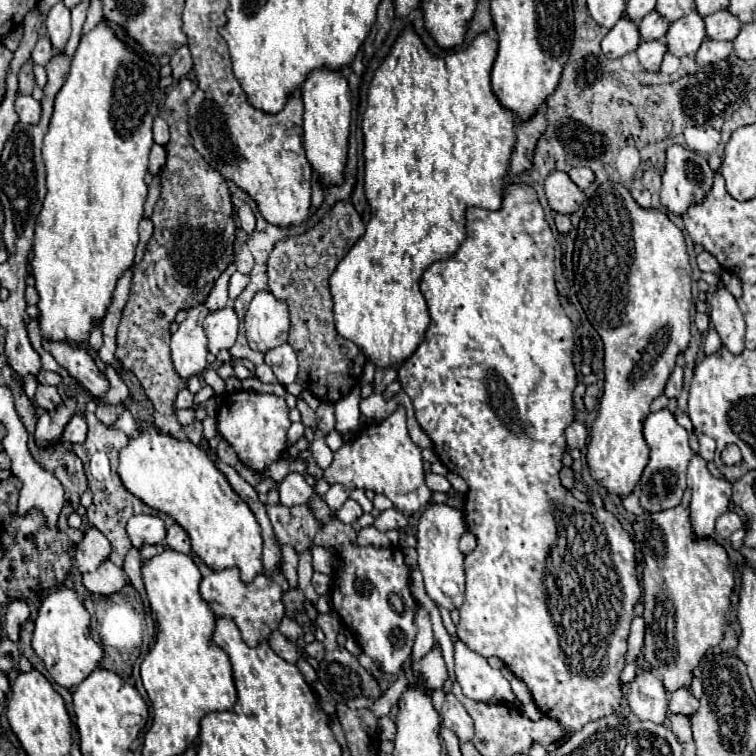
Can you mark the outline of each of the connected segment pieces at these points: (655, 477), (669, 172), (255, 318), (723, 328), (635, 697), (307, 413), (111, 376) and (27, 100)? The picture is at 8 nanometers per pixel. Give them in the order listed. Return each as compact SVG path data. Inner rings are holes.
M661 409L657 413L649 413L645 419L645 441L651 449L651 459L641 475L641 497L639 503L645 509L645 513L657 513L665 509L673 509L681 503L683 491L687 489L685 477L687 477L687 465L693 457L693 449L689 445L689 433L675 421L675 417L669 413L669 409Z
M681 145L669 147L665 173L663 173L663 187L661 187L661 205L675 215L685 215L693 203L701 203L709 195L713 187L713 175L715 173L707 165L707 159L701 157L699 153L685 149Z
M271 291L255 293L245 315L247 341L253 351L267 353L269 349L287 343L289 325L291 321L285 301L277 299Z
M719 287L715 291L715 295L709 301L711 305L711 323L715 327L715 331L719 333L723 345L733 353L739 355L743 353L745 345L745 319L741 315L741 309L735 301L735 297L725 289Z
M639 671L625 689L625 699L631 711L641 721L663 725L667 719L667 691L651 671Z
M299 399L297 401L297 409L301 411L301 421L303 421L303 425L307 425L307 427L311 427L313 431L317 429L317 421L315 421L315 411L303 401L303 399Z
M107 365L107 379L109 379L109 391L99 397L99 403L103 405L121 405L129 397L129 387L119 379L119 375L113 373L113 367Z
M17 95L15 99L15 111L19 115L19 121L23 123L39 123L39 117L41 117L41 105L39 101L35 101L31 95Z

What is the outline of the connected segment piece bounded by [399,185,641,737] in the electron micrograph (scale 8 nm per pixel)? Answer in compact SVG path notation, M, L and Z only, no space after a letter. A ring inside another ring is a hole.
M527 185L507 187L501 211L485 211L475 207L467 209L467 239L461 243L461 247L451 259L437 261L423 273L421 293L427 301L431 323L417 351L399 367L399 383L401 389L411 397L415 407L415 417L423 427L423 431L431 437L439 461L449 471L461 475L469 483L463 515L465 515L467 531L475 535L477 545L471 553L465 555L467 591L465 591L465 601L459 607L461 621L457 625L457 635L471 651L483 657L491 657L491 655L499 657L505 663L505 667L529 687L535 705L547 717L555 719L561 725L563 737L571 737L575 731L583 729L583 725L587 725L589 721L597 721L605 715L611 715L621 705L623 699L621 671L625 667L627 637L633 619L633 607L641 599L641 583L637 577L635 543L631 535L623 529L623 525L617 521L617 517L605 509L597 511L591 503L577 501L559 481L559 471L563 467L561 459L567 451L565 429L575 421L573 391L577 385L577 371L573 365L575 327L571 319L565 315L555 287L553 243L555 239L549 223L545 221L545 213L543 207L539 205L537 193Z

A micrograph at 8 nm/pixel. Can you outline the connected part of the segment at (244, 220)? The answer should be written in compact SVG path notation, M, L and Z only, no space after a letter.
M247 203L239 209L237 223L239 223L239 227L241 227L245 233L251 233L251 229L255 229L255 215L253 215L253 211L251 211L251 207L249 207Z

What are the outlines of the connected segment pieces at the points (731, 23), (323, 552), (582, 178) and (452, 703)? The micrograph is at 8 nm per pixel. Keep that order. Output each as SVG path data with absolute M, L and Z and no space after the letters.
M727 9L713 13L705 19L705 33L713 41L733 41L741 29L741 21Z
M313 547L311 549L311 555L313 555L313 569L319 571L319 573L325 573L325 575L333 575L335 573L335 567L333 567L333 553L325 547Z
M575 167L575 169L569 171L569 177L573 179L575 185L579 185L581 189L587 189L593 183L595 173L589 167Z
M447 693L441 713L443 713L443 725L459 737L459 743L473 739L473 733L475 733L473 721L471 721L469 713L463 709L463 705L455 699L453 693Z

